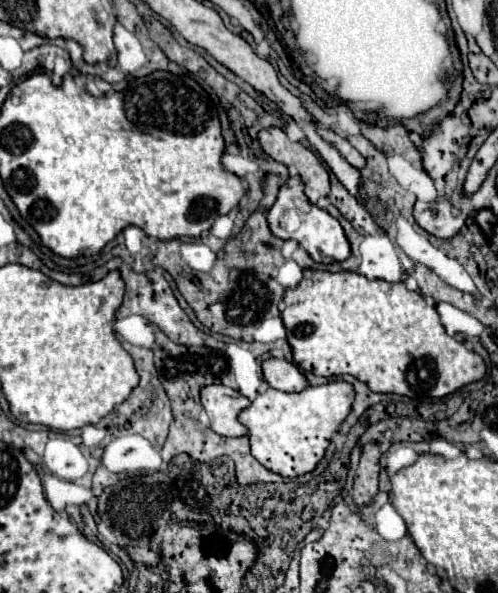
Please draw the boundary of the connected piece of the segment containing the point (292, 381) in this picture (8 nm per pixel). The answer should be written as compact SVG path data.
M269 358L261 366L263 366L263 376L271 388L277 388L283 392L301 392L309 386L299 366L293 362L287 362L285 358Z

